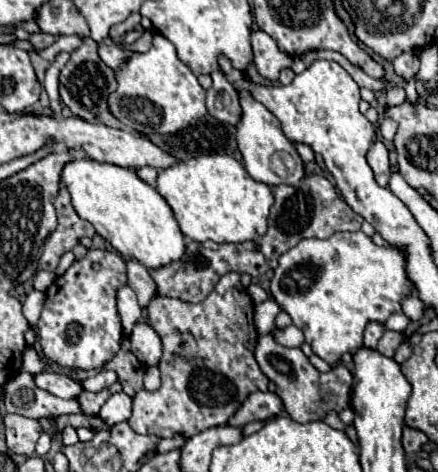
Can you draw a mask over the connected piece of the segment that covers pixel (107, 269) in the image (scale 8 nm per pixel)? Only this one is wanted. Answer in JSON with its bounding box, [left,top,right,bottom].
[39,248,127,370]

